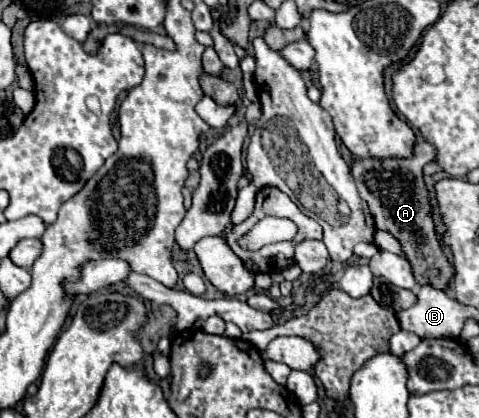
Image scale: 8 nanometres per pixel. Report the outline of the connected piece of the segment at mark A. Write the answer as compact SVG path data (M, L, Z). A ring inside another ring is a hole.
M417 137L413 159L355 161L351 167L351 173L355 177L359 195L369 205L369 211L375 219L377 229L385 229L401 241L403 251L405 251L407 259L411 261L411 269L413 269L417 283L419 285L431 283L437 289L445 289L451 281L453 269L447 261L441 241L435 235L433 219L429 217L429 199L427 199L423 175L421 175L421 169L429 161L435 161L435 147L427 141L423 141L423 137Z

